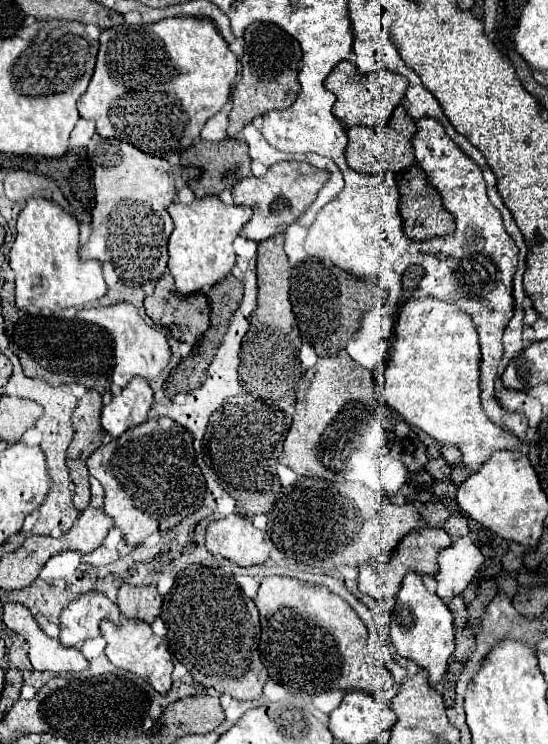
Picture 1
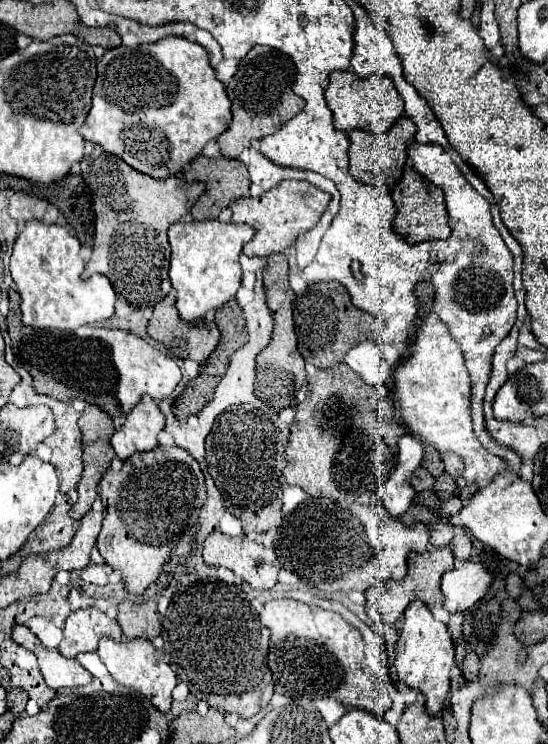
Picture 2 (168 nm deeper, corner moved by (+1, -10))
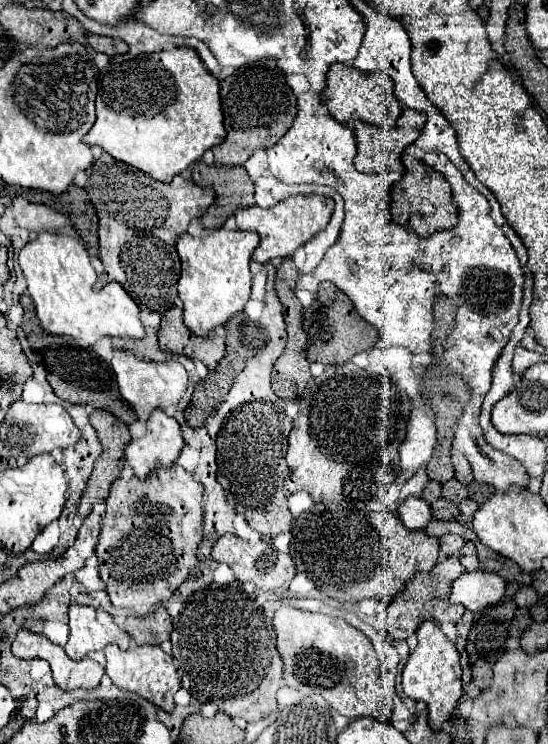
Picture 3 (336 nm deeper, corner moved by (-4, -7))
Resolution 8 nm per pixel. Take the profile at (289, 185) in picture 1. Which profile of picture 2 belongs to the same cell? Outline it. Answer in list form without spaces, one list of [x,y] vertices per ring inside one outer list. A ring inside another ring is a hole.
[[[285,180],[273,190],[265,192],[261,198],[239,198],[229,208],[233,212],[235,224],[249,224],[255,230],[255,238],[245,244],[243,254],[245,256],[271,256],[277,252],[283,252],[289,248],[299,234],[311,230],[323,212],[329,206],[329,194],[321,192],[315,186],[309,186],[309,182],[301,180]]]

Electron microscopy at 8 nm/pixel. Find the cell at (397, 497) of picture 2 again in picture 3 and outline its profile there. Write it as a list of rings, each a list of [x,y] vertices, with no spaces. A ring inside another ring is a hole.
[[[410,495],[410,499],[398,503],[398,517],[408,529],[420,531],[432,519],[432,513],[430,513],[430,505],[422,497]]]

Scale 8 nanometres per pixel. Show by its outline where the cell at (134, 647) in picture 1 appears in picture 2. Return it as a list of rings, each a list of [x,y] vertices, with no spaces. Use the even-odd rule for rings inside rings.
[[[101,638],[97,654],[101,656],[103,664],[107,666],[109,674],[113,676],[113,680],[117,684],[137,690],[139,694],[149,698],[157,710],[169,712],[171,692],[177,686],[177,678],[175,678],[175,672],[171,670],[171,666],[167,662],[163,662],[163,654],[159,650],[155,650],[149,640],[135,638],[131,642],[113,642],[111,638]]]

